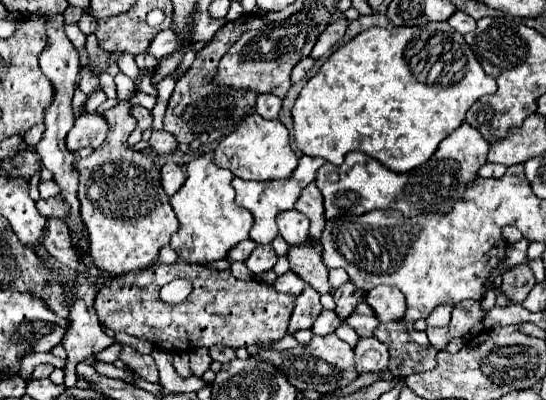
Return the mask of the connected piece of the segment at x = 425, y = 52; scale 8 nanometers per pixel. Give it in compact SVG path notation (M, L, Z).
M446 21L422 27L372 27L338 47L304 85L292 109L294 141L304 155L322 157L334 165L340 165L350 151L362 151L390 171L406 173L424 165L440 141L460 127L468 107L494 91L494 79L484 73L464 37Z

